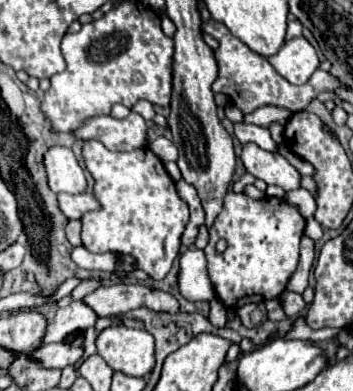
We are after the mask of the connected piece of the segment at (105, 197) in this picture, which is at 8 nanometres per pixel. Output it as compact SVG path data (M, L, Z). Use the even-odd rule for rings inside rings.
M87 141L83 157L95 179L95 197L101 201L99 211L89 211L81 219L83 245L91 253L125 253L147 271L153 279L163 279L181 247L181 235L189 223L189 207L177 195L173 179L151 149L113 153L101 141Z

